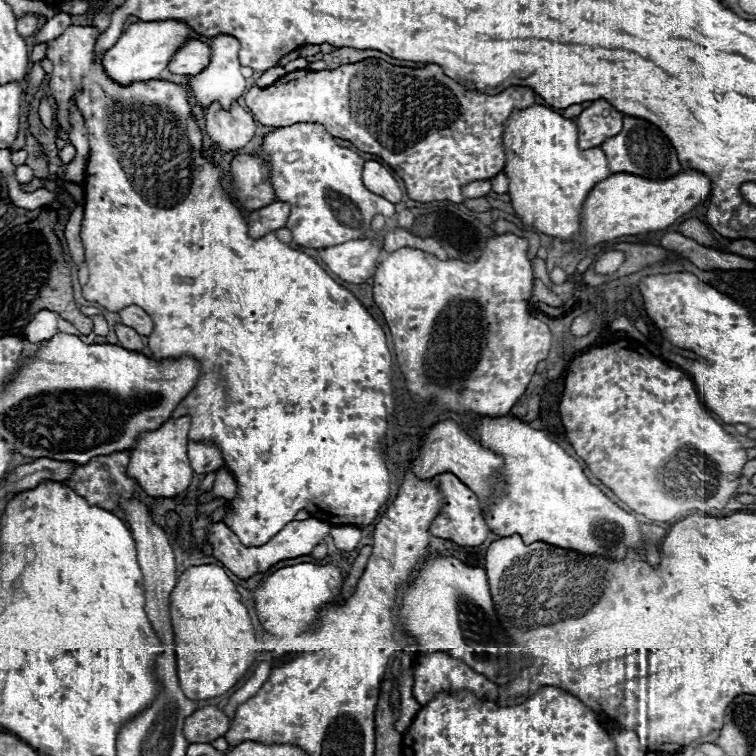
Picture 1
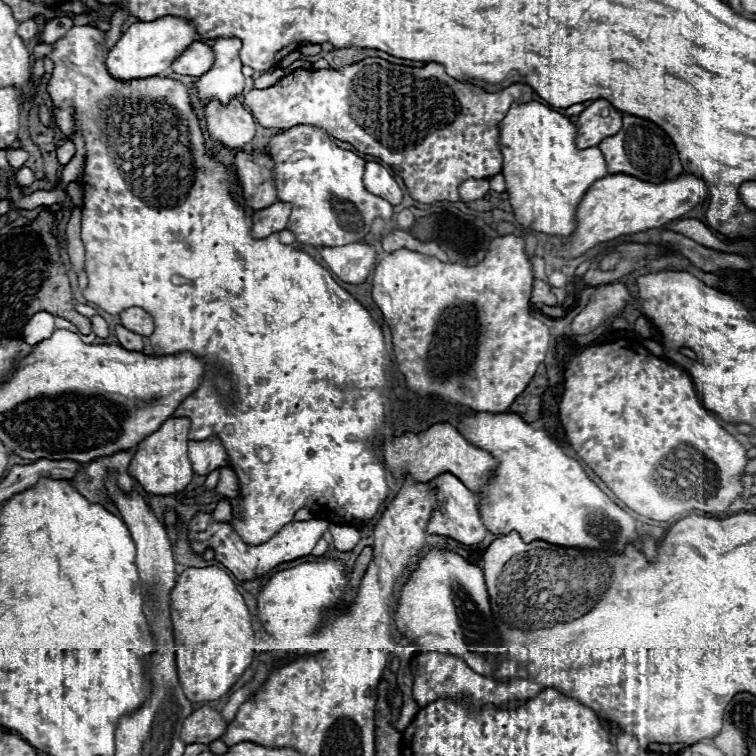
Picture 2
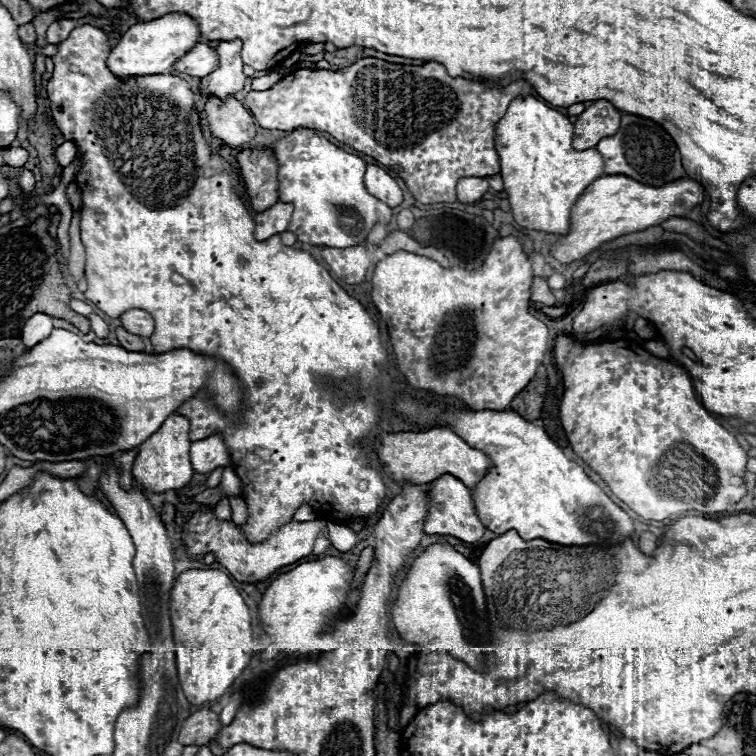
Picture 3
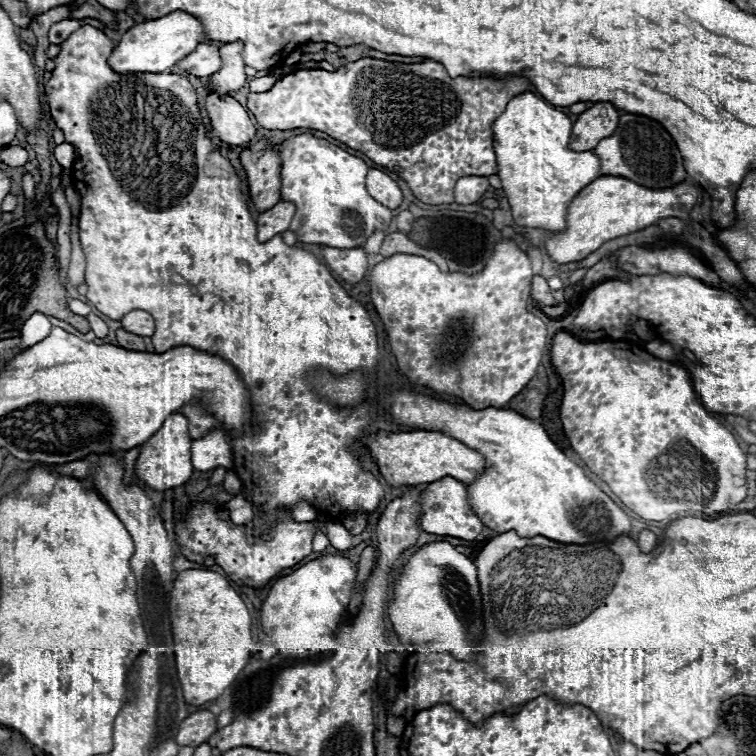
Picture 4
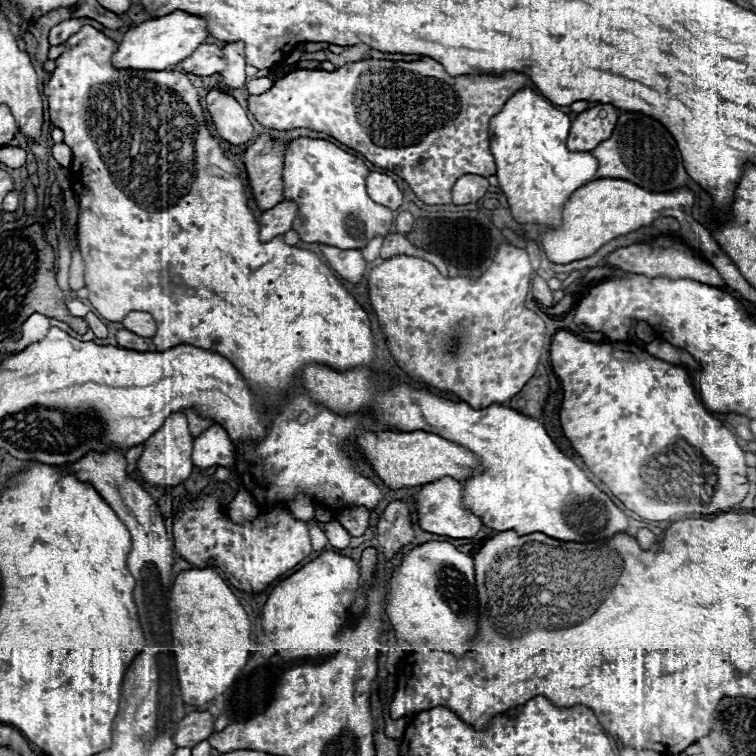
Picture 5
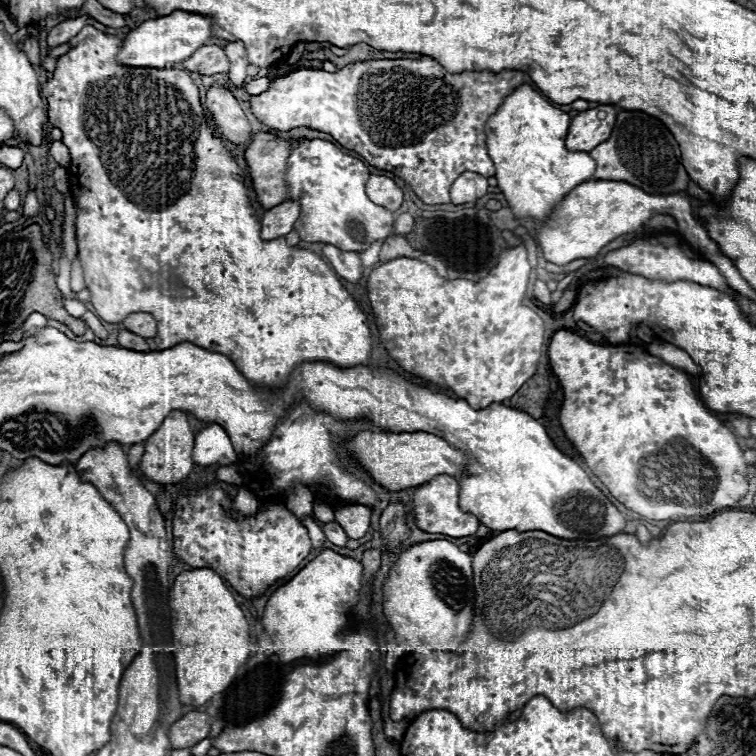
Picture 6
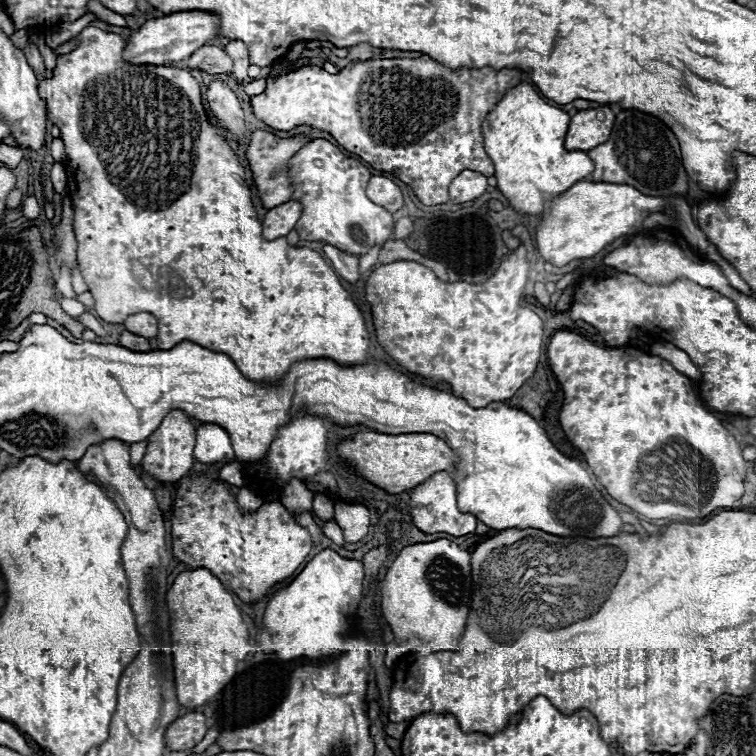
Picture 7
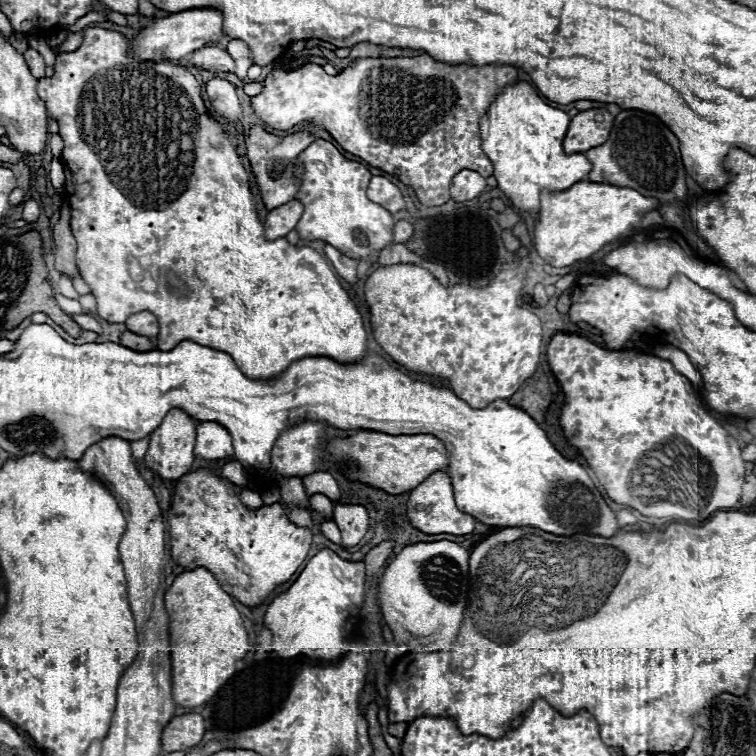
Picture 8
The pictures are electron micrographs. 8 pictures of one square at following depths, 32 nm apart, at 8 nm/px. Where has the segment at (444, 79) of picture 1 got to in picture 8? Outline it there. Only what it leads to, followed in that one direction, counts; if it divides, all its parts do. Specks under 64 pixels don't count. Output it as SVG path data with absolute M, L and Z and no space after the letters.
M428 54L412 58L356 58L338 76L328 76L322 66L306 62L296 70L272 70L264 78L262 92L252 98L252 108L268 126L278 130L288 130L306 120L328 130L346 152L412 186L422 206L442 206L450 200L448 188L460 170L474 170L484 178L492 176L494 166L482 152L478 122L496 94L514 82L518 82L514 66L452 66Z

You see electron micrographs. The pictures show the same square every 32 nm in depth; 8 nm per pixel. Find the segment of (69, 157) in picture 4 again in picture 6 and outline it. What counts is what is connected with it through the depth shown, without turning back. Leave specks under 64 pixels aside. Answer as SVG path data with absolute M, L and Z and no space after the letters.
M60 140L52 142L52 146L50 146L50 154L52 154L52 158L54 158L58 164L68 166L68 148L66 148Z

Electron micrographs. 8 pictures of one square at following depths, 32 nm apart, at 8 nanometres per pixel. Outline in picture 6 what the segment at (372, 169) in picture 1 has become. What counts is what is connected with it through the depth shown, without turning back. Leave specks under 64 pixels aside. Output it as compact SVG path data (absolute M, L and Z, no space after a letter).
M372 174L368 184L366 184L366 194L372 202L388 208L388 210L398 210L402 206L402 190L396 186L394 180L386 176L376 176Z

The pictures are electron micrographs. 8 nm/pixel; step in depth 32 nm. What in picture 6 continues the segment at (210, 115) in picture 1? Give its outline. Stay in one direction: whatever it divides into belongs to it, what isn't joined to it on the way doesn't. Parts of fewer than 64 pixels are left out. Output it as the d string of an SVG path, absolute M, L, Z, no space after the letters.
M218 82L212 84L206 94L206 104L214 116L218 130L222 132L222 138L234 144L242 144L252 136L250 124L228 86Z

